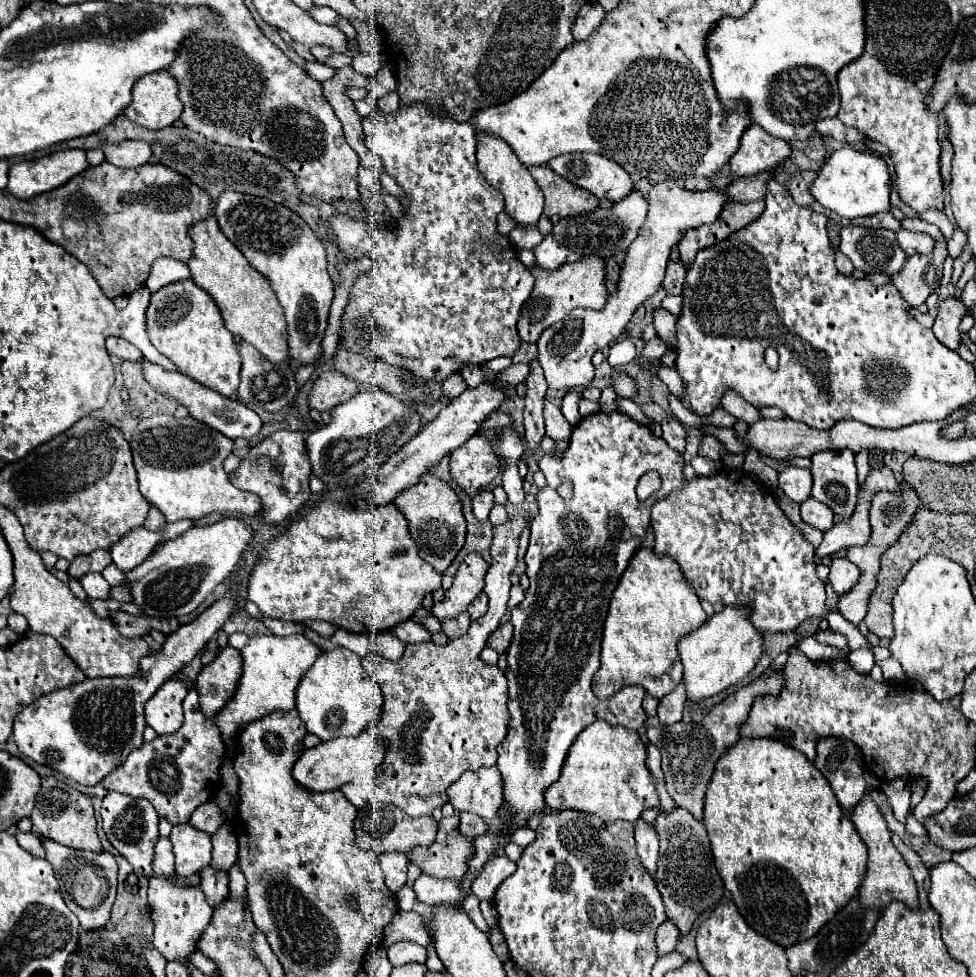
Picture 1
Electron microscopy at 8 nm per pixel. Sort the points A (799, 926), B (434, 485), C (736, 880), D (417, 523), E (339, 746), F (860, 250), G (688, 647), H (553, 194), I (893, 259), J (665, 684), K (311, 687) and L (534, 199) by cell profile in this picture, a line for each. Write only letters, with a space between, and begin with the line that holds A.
A C
B D
E
F I
G
H
J
K
L

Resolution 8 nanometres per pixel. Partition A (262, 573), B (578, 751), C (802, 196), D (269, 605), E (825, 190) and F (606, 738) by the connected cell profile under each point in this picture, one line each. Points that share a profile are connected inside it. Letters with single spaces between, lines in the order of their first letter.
A D
B F
C
E

